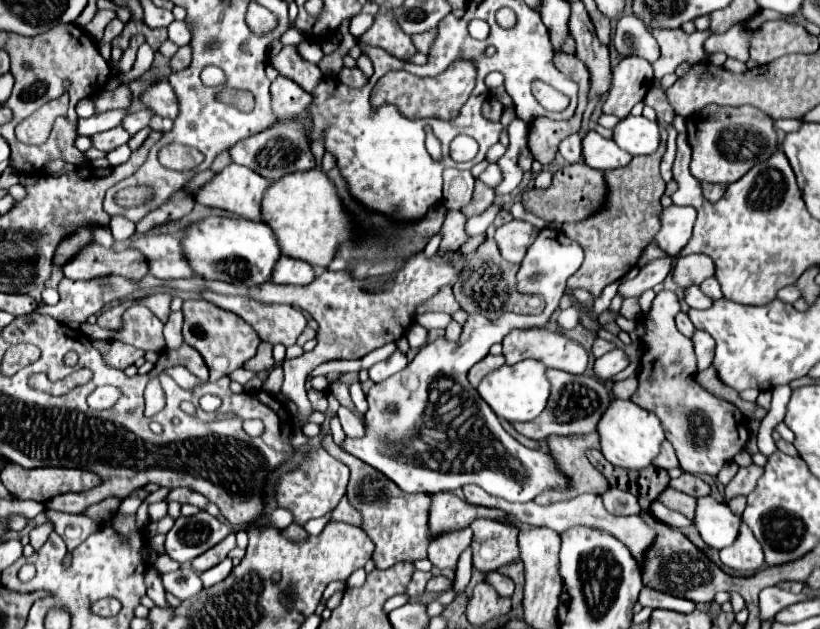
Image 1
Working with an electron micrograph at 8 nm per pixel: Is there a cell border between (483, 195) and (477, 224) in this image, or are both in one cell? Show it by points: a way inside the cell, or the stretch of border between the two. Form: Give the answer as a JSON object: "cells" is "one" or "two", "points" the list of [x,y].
{"cells":"two","points":[[468,219],[482,214],[487,208],[494,205]]}

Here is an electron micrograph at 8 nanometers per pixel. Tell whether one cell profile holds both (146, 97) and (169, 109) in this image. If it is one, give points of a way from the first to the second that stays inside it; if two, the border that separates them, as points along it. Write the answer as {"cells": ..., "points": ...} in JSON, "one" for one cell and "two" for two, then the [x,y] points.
{"cells":"one","points":[[158,103]]}

